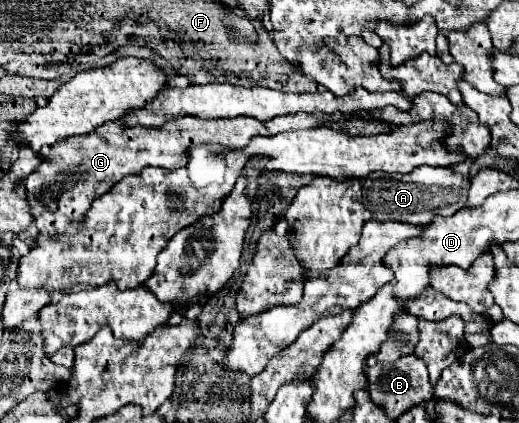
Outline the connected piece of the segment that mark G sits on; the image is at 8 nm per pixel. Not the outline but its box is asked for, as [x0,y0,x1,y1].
[22,114,340,234]

